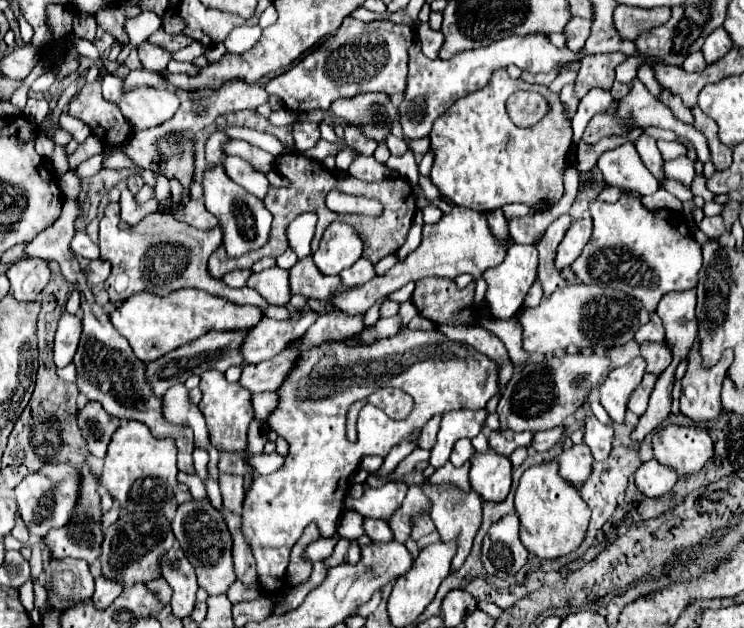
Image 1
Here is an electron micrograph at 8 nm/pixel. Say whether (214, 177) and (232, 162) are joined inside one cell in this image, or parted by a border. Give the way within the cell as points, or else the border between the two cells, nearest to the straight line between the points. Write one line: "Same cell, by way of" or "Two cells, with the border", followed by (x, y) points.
Two cells, with the border (223, 163), (226, 174), (236, 184), (245, 188), (250, 194), (263, 199)

